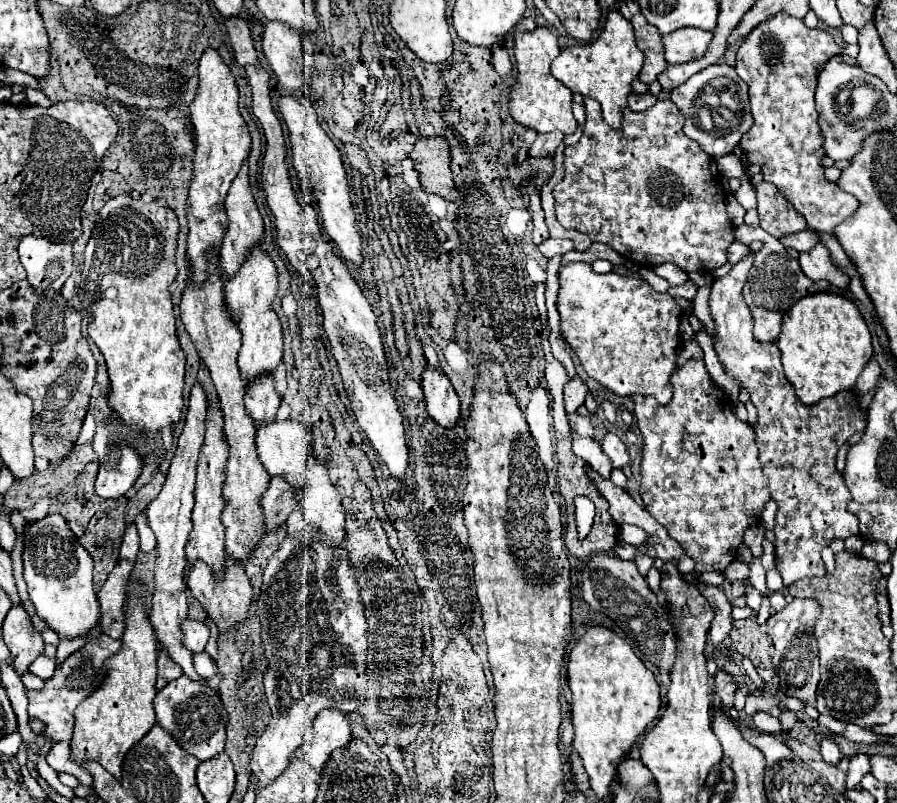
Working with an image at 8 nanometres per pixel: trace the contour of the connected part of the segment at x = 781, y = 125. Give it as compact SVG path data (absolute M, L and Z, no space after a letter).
M776 14L746 36L738 48L734 66L738 76L748 84L754 114L754 126L742 136L740 146L752 164L764 166L764 180L778 186L784 198L806 218L808 228L828 234L858 208L858 200L852 194L824 178L824 148L814 108L816 66L840 54L840 50L828 32L810 30L798 18Z

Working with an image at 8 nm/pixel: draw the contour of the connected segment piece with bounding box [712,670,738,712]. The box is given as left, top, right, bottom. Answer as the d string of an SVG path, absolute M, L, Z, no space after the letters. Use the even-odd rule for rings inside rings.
M718 670L718 672L714 674L714 686L712 686L712 690L714 690L716 694L720 694L720 702L722 702L722 710L724 710L724 712L732 706L736 688L738 688L738 686L736 686L734 678L732 678L728 672Z

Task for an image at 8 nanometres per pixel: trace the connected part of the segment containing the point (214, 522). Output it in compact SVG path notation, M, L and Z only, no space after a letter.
M208 400L208 422L206 422L206 440L204 440L204 448L200 450L200 458L198 458L198 476L196 476L196 490L194 490L194 510L192 510L192 532L186 544L186 554L188 560L204 560L206 564L212 566L214 574L218 578L222 578L222 570L224 570L224 526L222 526L222 512L226 506L226 498L222 494L222 482L224 482L224 466L226 466L226 458L228 458L228 442L224 436L224 418L222 418L222 410L220 410L220 402L212 404Z

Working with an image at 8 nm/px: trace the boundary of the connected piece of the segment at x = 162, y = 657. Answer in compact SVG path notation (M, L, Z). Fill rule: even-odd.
M160 648L160 652L158 652L158 682L156 682L156 688L162 690L168 682L176 680L178 676L182 676L180 666L176 666L176 662L172 662L168 658L168 654L164 654L164 650Z

